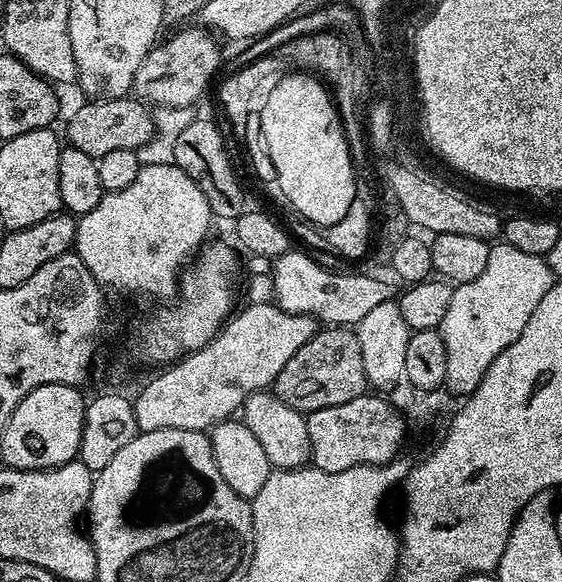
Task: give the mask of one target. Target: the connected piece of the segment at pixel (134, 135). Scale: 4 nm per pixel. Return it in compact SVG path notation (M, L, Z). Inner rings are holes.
M137 97L121 99L94 99L86 104L70 119L64 131L64 139L69 146L88 153L94 159L104 157L115 149L137 151L143 143L153 139L156 128L152 122L152 111L143 100Z

